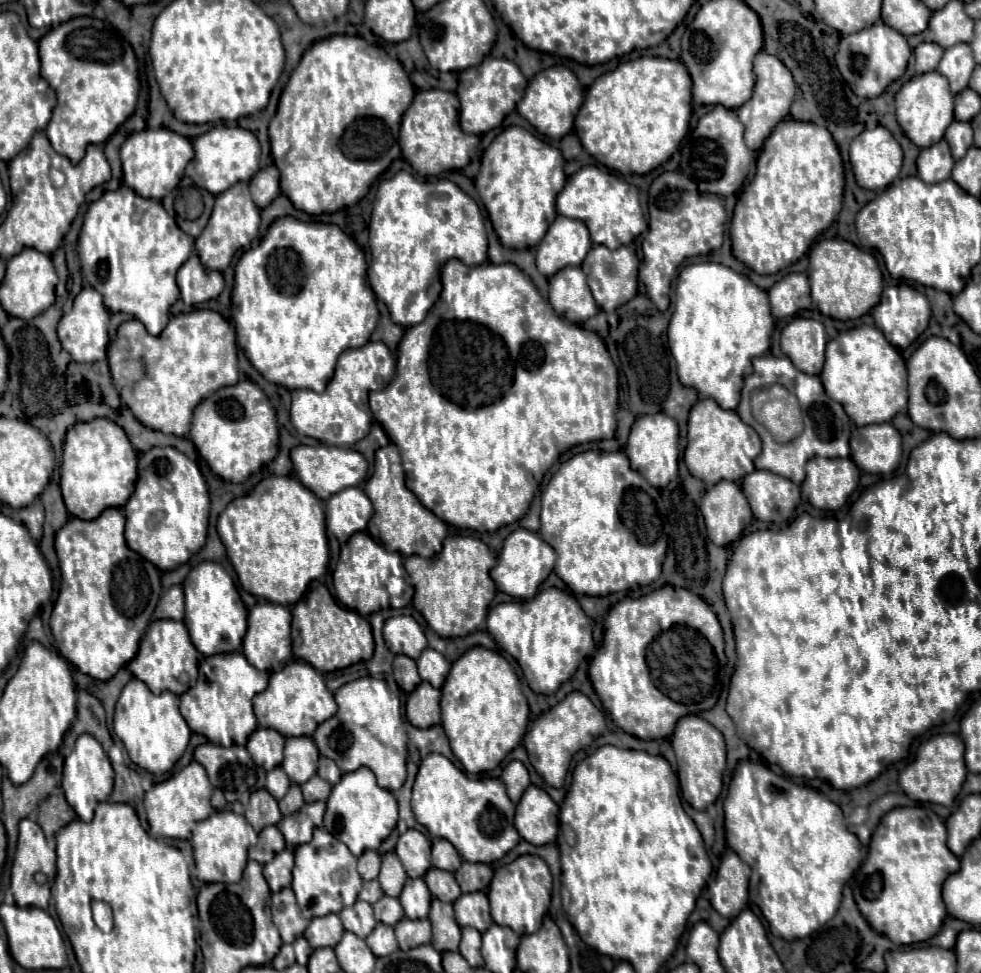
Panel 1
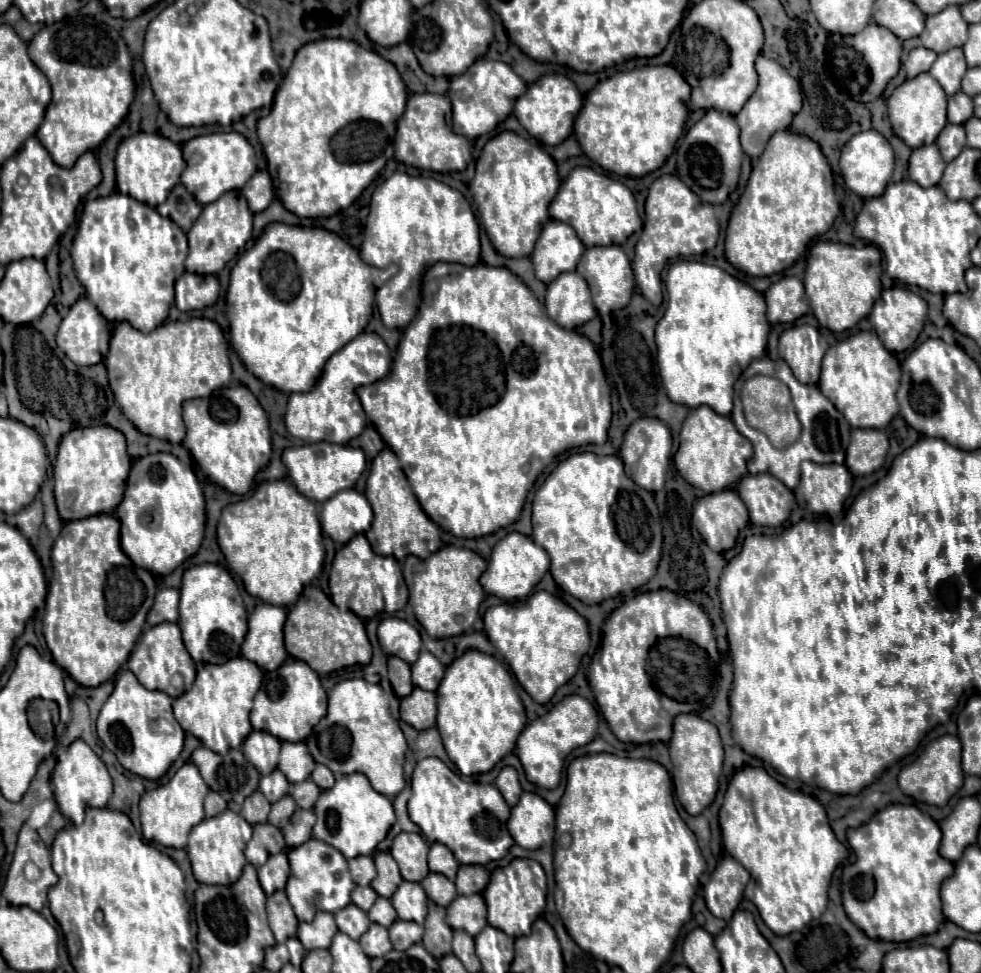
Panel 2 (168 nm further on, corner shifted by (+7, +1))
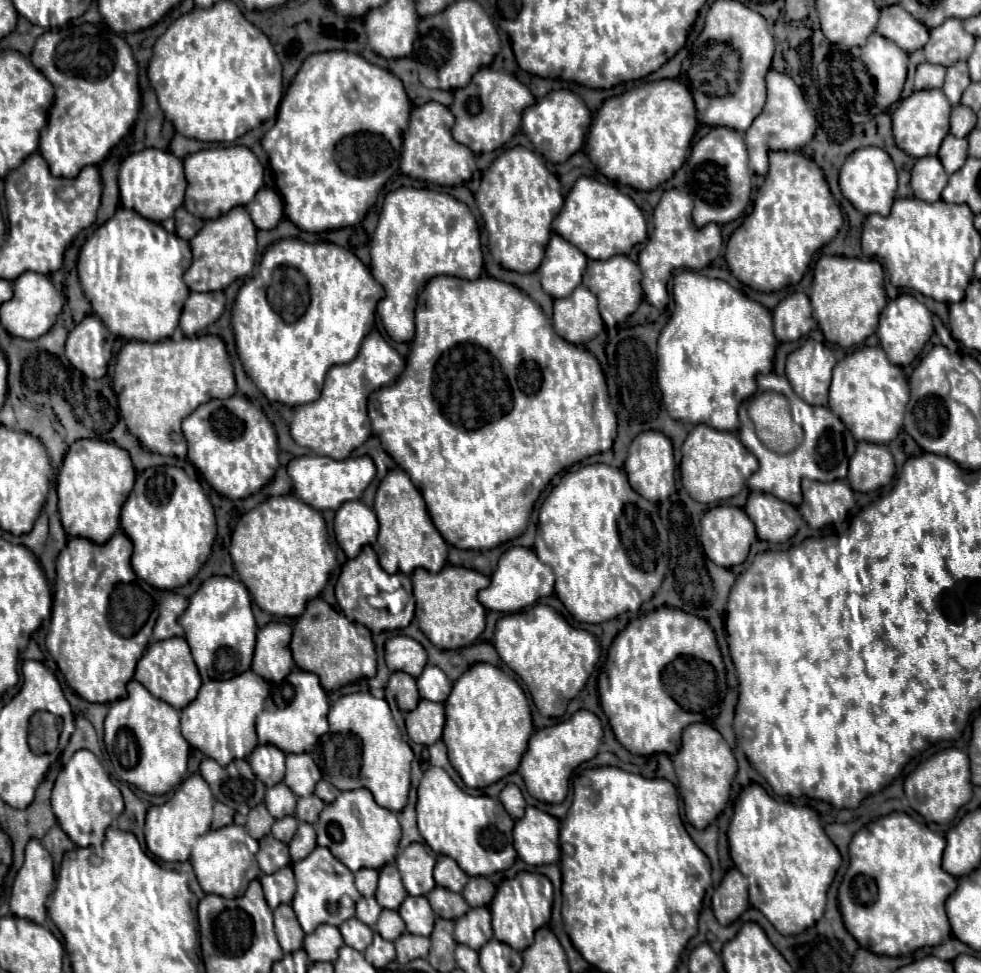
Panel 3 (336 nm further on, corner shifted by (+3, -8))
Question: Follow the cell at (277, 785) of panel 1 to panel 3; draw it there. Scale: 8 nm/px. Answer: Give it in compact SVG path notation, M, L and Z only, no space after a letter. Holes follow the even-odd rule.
M278 783L266 791L266 801L264 805L268 807L270 815L276 819L282 819L286 815L294 815L294 805L296 805L296 795L286 789L284 783Z

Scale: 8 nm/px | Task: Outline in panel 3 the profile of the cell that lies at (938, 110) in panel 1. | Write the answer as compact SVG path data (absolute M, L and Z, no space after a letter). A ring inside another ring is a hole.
M930 89L930 91L916 91L910 97L906 97L900 107L891 114L892 131L894 131L894 141L896 145L906 151L910 157L928 157L936 155L940 149L942 139L948 135L950 125L950 103L946 101L946 95L940 89Z

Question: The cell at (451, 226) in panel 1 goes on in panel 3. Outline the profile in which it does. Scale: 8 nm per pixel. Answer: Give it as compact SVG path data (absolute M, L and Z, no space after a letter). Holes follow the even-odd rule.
M400 187L386 195L382 213L378 219L378 227L370 241L370 271L374 279L384 287L386 297L378 303L378 315L384 323L386 333L396 343L410 343L414 339L414 307L418 293L424 285L436 275L452 275L462 279L478 279L482 273L482 249L480 249L480 235L476 227L476 219L470 209L456 201L446 193L438 193L432 189L414 189L414 187Z

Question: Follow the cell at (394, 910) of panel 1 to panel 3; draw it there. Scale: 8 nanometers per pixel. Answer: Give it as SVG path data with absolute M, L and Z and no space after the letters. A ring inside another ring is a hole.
M384 909L374 929L376 929L382 937L386 937L388 941L394 941L394 939L398 939L398 937L406 931L406 925L404 925L402 917L398 915L398 911Z

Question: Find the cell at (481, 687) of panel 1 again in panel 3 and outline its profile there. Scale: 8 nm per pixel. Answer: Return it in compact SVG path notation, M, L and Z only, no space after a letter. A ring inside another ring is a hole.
M476 663L454 683L452 693L444 703L444 707L446 707L446 727L442 739L448 747L448 757L452 767L458 771L466 787L484 789L518 769L522 753L526 751L526 741L530 739L534 725L532 725L528 699L522 687L512 677L508 677L502 669L494 665Z

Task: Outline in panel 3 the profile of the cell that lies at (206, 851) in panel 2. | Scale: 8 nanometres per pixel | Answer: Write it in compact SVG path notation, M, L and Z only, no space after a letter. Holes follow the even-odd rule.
M228 825L198 837L198 841L192 847L190 863L194 867L194 873L202 891L214 893L220 897L240 897L246 891L246 885L252 879L258 879L260 875L260 869L254 857L258 850L258 840L252 838L242 825Z

